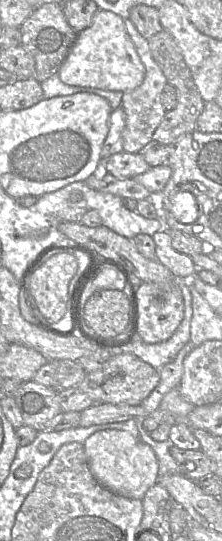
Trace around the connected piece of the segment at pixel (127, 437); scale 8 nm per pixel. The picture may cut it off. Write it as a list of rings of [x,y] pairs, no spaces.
[[[99,430],[84,442],[88,467],[96,481],[110,491],[141,500],[146,491],[159,482],[159,466],[153,449],[124,430]]]

